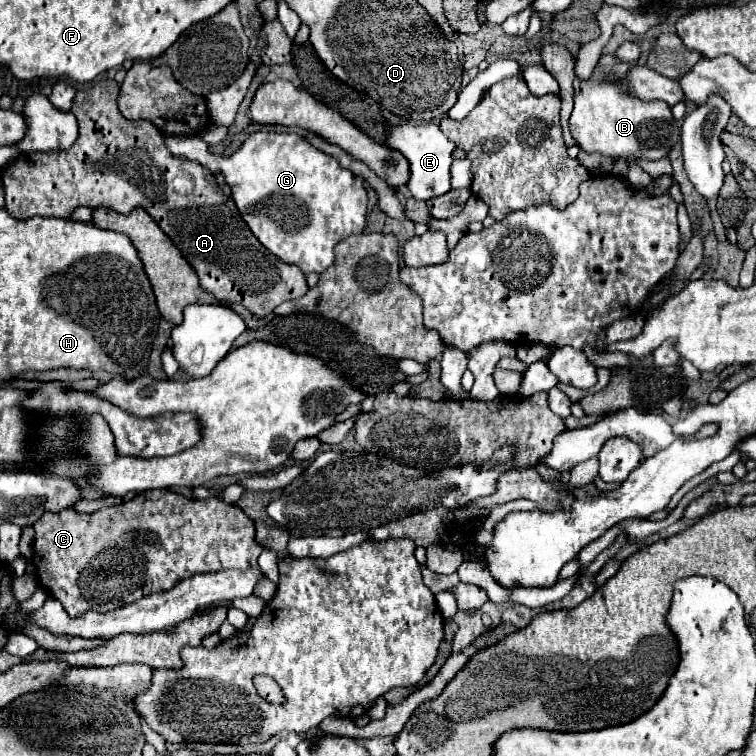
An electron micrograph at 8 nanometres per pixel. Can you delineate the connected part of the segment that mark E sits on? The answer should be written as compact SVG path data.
M423 122L423 124L391 124L389 126L389 138L387 138L387 146L391 146L393 150L399 150L407 162L409 162L409 176L411 180L407 180L407 188L411 190L415 200L431 200L435 196L441 196L445 192L451 190L451 154L457 148L441 130L437 124L433 122Z

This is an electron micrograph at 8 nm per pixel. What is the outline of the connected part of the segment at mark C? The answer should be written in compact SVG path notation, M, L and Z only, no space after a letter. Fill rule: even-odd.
M147 490L143 494L137 494L133 500L127 500L119 506L111 506L111 508L101 508L93 514L79 514L75 510L63 510L63 512L45 512L35 524L33 524L33 530L35 530L35 542L33 542L33 566L35 566L35 574L37 574L37 580L39 584L43 584L43 588L63 604L65 612L69 616L83 616L85 612L93 610L93 612L99 612L99 614L105 614L105 612L111 612L111 610L117 610L121 608L123 604L131 604L135 600L139 600L139 596L147 596L147 592L161 592L163 588L173 588L179 580L185 580L185 578L191 578L195 574L205 574L205 572L219 572L219 570L227 570L227 568L247 568L251 564L257 564L257 558L261 554L261 546L255 542L255 526L253 526L253 520L247 518L247 514L239 508L239 506L233 506L233 504L227 504L219 498L207 498L207 500L189 500L181 494L173 494L169 490Z

